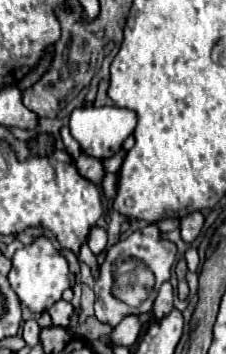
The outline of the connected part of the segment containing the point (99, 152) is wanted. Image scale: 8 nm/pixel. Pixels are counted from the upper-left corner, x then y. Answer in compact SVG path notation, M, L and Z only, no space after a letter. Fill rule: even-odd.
M81 107L71 113L71 121L69 121L69 129L73 137L81 143L83 153L95 159L107 159L115 155L121 149L123 141L133 133L135 125L137 125L137 115L121 107Z

